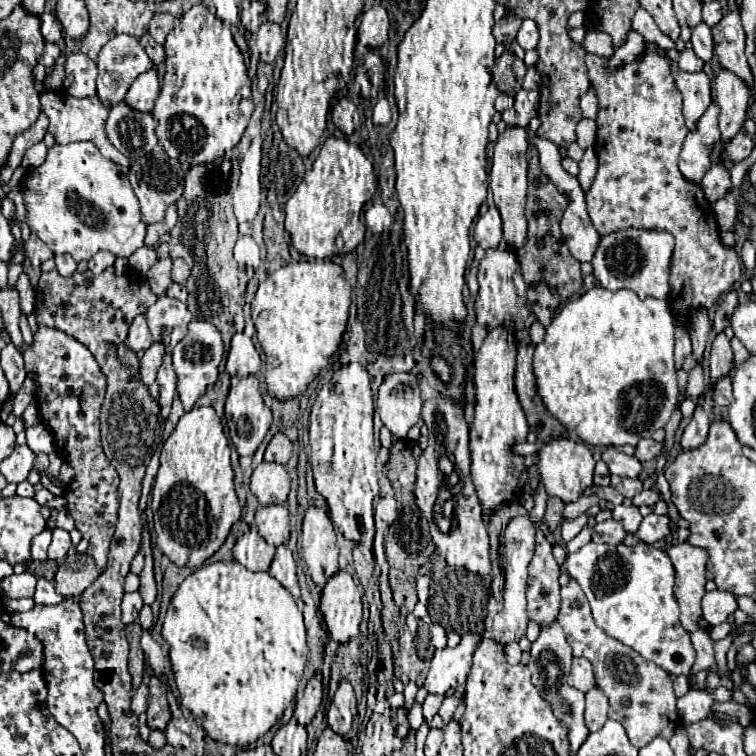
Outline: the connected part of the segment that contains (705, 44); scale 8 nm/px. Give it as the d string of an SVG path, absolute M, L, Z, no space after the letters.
M706 23L696 25L692 29L692 39L690 41L692 41L692 47L694 47L696 55L708 63L712 59L712 51L714 51L714 41L712 41L710 27Z

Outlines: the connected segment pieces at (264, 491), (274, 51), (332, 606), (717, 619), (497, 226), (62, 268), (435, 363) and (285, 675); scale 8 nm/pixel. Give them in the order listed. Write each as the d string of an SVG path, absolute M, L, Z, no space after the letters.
M262 461L252 473L250 489L262 507L284 505L290 493L290 477L282 465Z
M264 23L256 33L256 47L260 51L260 61L274 63L278 53L284 49L284 37L280 25Z
M338 571L322 591L320 611L328 633L338 643L348 643L358 635L362 621L362 595L346 571Z
M716 589L716 591L708 591L702 597L702 615L712 627L726 621L726 617L730 613L734 613L736 609L738 609L736 597L732 593L728 593L728 591Z
M490 207L488 213L476 221L474 239L482 249L498 247L498 243L502 239L502 219L500 219L500 213L496 207Z
M64 253L64 255L56 255L56 269L60 275L70 277L76 271L76 261L72 259L72 255Z
M434 357L432 359L432 369L438 373L438 377L442 379L442 381L450 381L450 365L444 361L444 359L440 359L440 357Z
M220 561L220 563L202 565L192 575L188 575L182 581L182 585L178 587L178 591L174 593L172 601L170 601L170 607L168 607L168 613L166 613L166 621L164 621L164 627L162 627L162 637L170 645L170 661L172 661L176 687L178 687L182 705L192 711L196 723L206 731L208 737L212 737L214 741L226 743L226 745L234 745L234 747L248 747L250 743L258 741L260 737L264 737L274 727L274 723L282 717L284 709L296 697L296 689L298 689L298 685L302 681L302 673L304 673L306 659L308 659L306 629L304 629L302 613L298 611L294 597L270 573L264 573L264 571L262 573L252 573L246 567L242 567L238 561Z

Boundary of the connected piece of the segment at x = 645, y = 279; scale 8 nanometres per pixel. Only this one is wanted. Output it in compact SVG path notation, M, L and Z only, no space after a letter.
M626 229L610 233L600 239L600 245L592 259L594 277L602 283L604 289L610 291L632 289L638 293L640 299L646 297L668 299L670 293L668 271L670 271L672 249L674 249L674 239L668 233L652 233L646 229Z

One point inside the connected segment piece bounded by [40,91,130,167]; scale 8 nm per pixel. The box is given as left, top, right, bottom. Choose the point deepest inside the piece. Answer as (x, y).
(71, 119)

